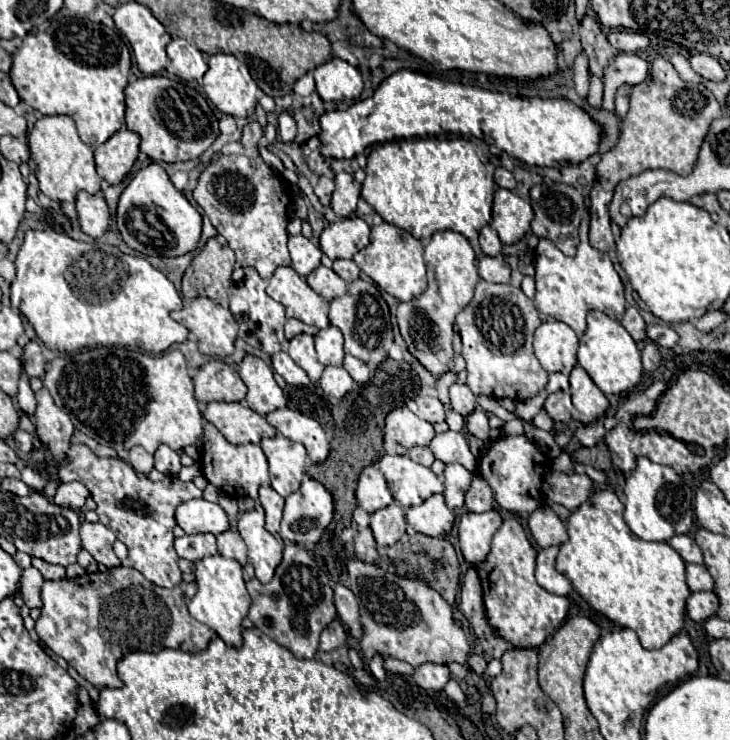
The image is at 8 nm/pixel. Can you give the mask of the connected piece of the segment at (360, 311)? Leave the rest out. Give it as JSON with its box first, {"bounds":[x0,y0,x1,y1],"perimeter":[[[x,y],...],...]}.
{"bounds":[330,280,394,370],"perimeter":[[[354,280],[348,284],[348,292],[330,302],[330,324],[342,330],[344,334],[344,352],[360,358],[372,370],[388,356],[388,350],[394,342],[390,310],[386,300],[380,294],[380,288],[374,282]]]}

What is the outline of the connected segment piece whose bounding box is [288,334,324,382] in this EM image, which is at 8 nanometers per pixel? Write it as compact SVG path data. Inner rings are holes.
M298 334L298 336L294 336L290 340L288 354L308 374L308 378L312 378L312 382L318 382L320 380L324 366L316 358L314 338L310 334Z

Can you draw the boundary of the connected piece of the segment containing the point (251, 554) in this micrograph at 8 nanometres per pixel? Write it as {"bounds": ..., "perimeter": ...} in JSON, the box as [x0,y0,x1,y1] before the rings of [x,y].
{"bounds":[238,504,284,582],"perimeter":[[[256,504],[250,512],[242,514],[238,520],[238,532],[248,546],[248,562],[256,570],[260,582],[270,582],[276,566],[282,560],[284,542],[264,528],[264,510]]]}

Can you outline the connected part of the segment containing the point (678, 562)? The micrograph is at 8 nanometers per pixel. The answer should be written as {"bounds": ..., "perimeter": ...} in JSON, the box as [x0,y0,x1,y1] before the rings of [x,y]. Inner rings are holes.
{"bounds":[556,490,690,648],"perimeter":[[[596,490],[594,494],[590,494],[590,498],[568,516],[566,528],[568,542],[560,546],[560,552],[556,556],[556,570],[572,582],[572,588],[594,610],[610,618],[614,624],[634,630],[644,648],[662,648],[672,636],[682,630],[686,598],[690,596],[684,570],[686,564],[680,554],[676,554],[672,546],[668,546],[668,542],[646,542],[634,536],[624,522],[624,504],[612,490]]]}

